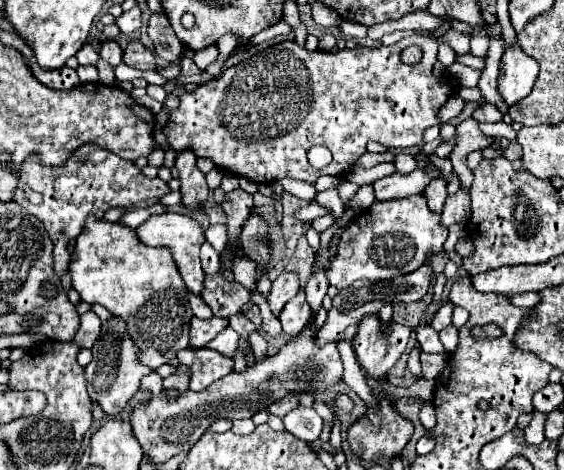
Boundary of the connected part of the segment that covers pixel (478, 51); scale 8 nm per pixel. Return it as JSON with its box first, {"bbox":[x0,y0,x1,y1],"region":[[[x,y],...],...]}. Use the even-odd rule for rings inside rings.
{"bbox":[470,30,489,57],"region":[[[484,30],[474,31],[470,41],[470,53],[474,56],[484,57],[487,54],[489,41]]]}

